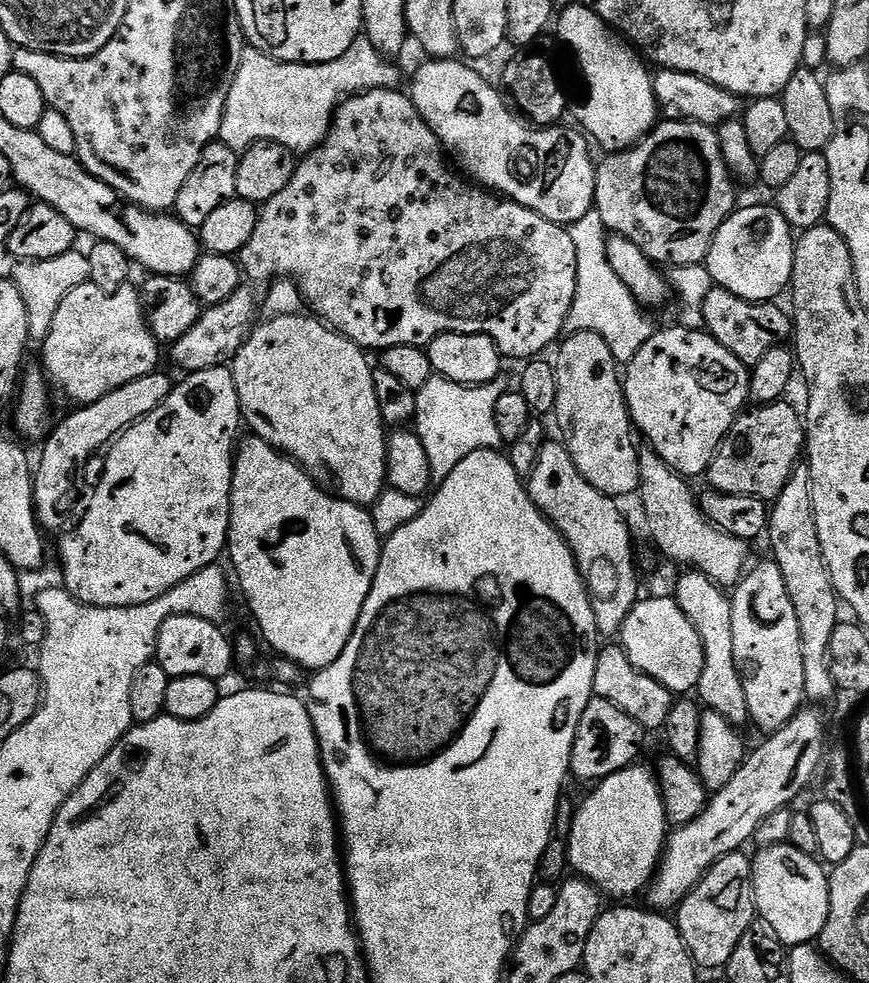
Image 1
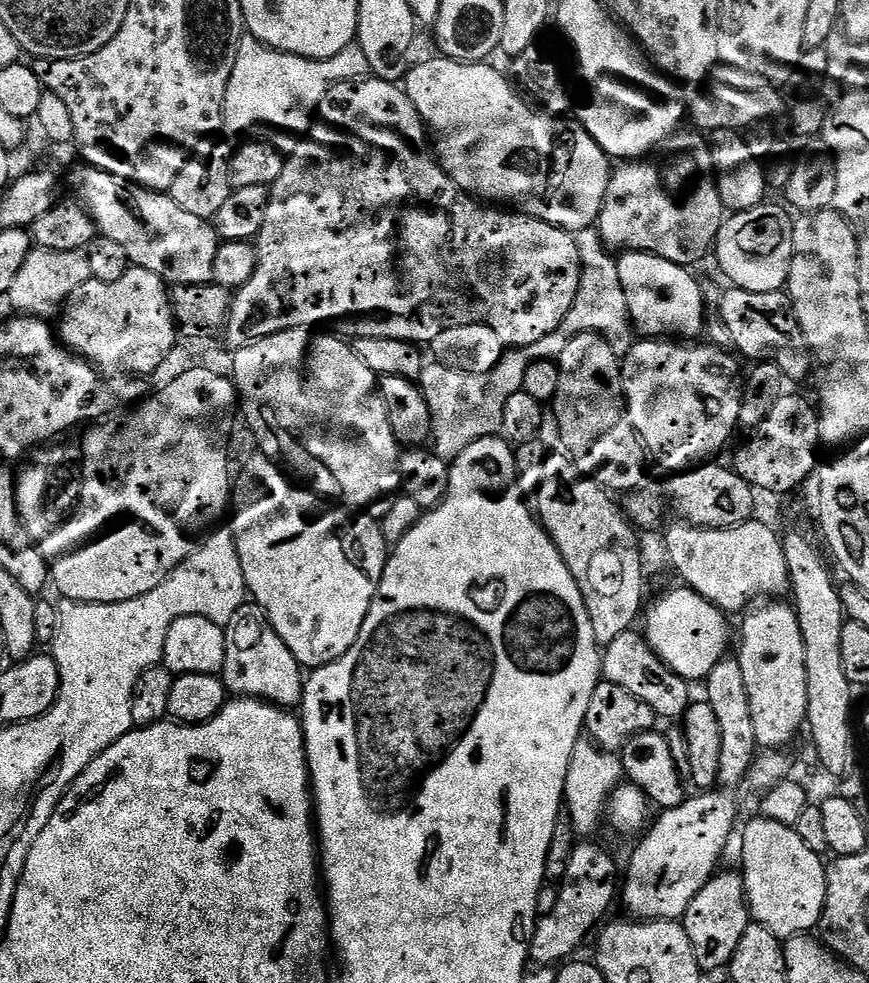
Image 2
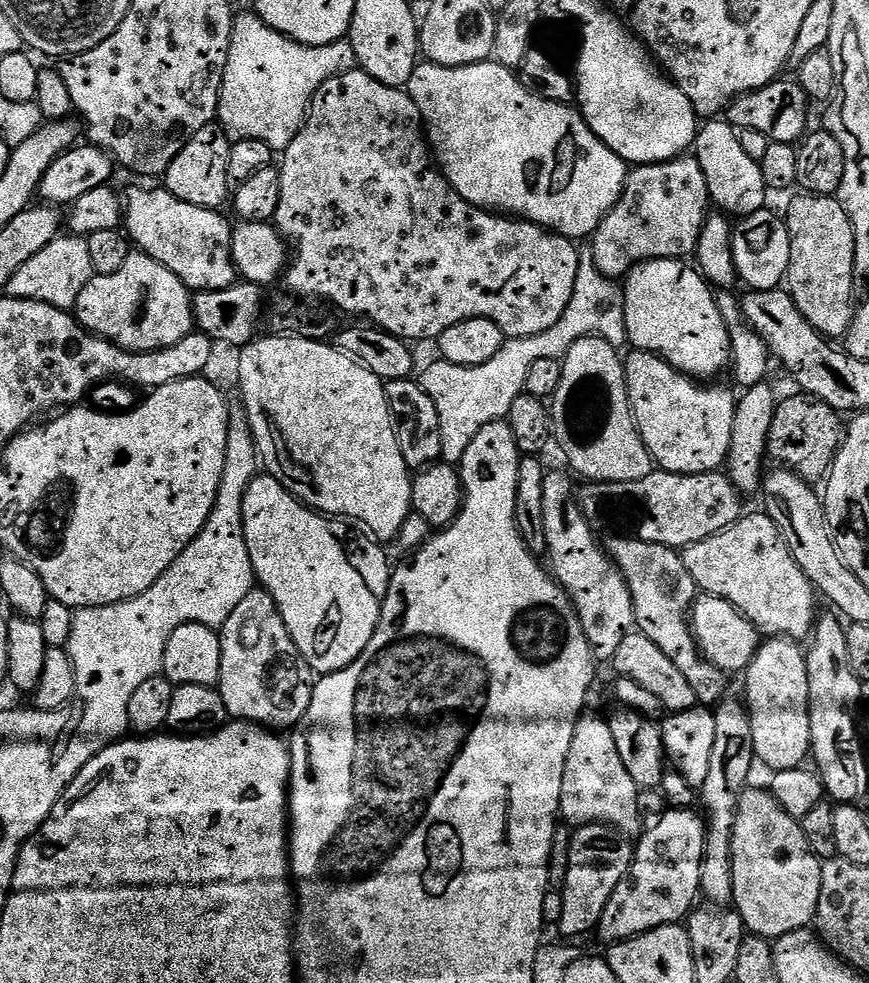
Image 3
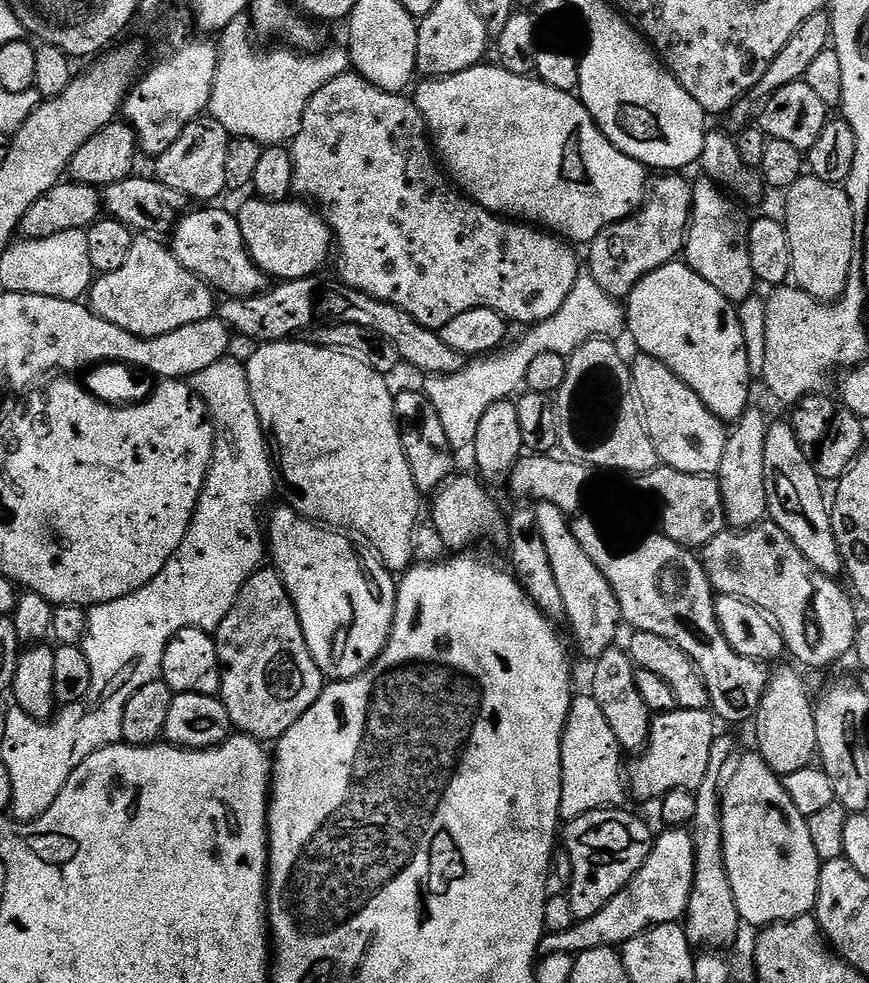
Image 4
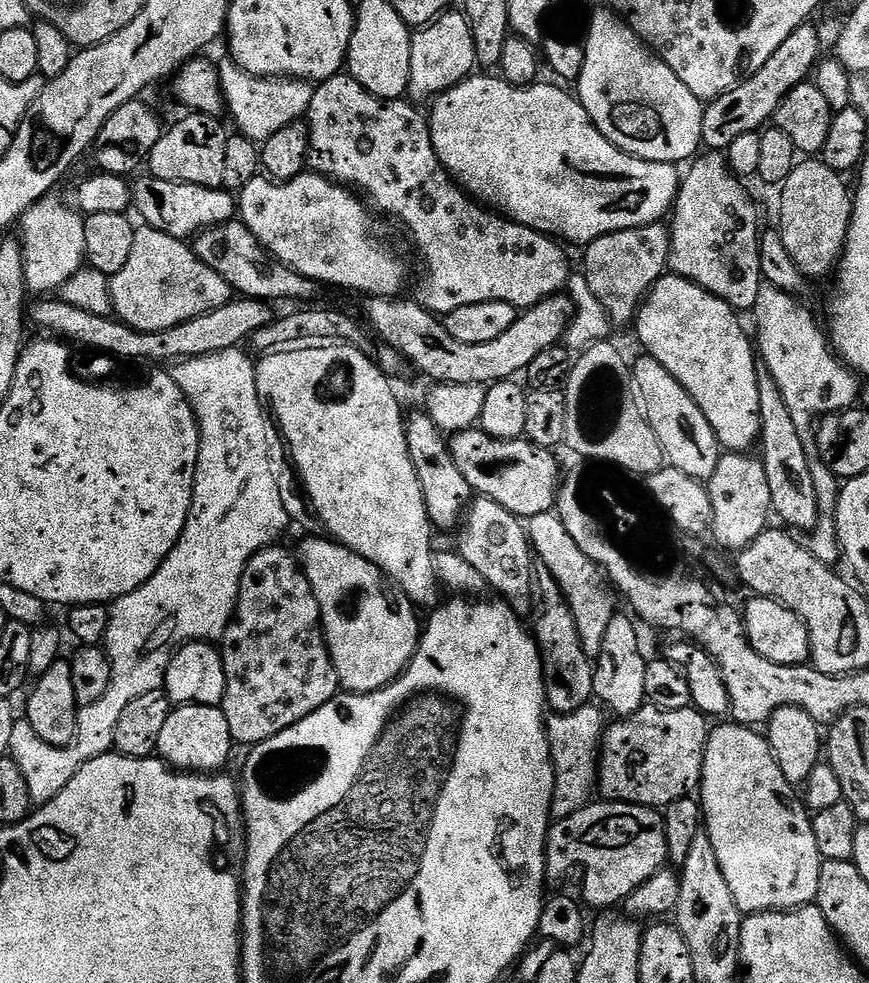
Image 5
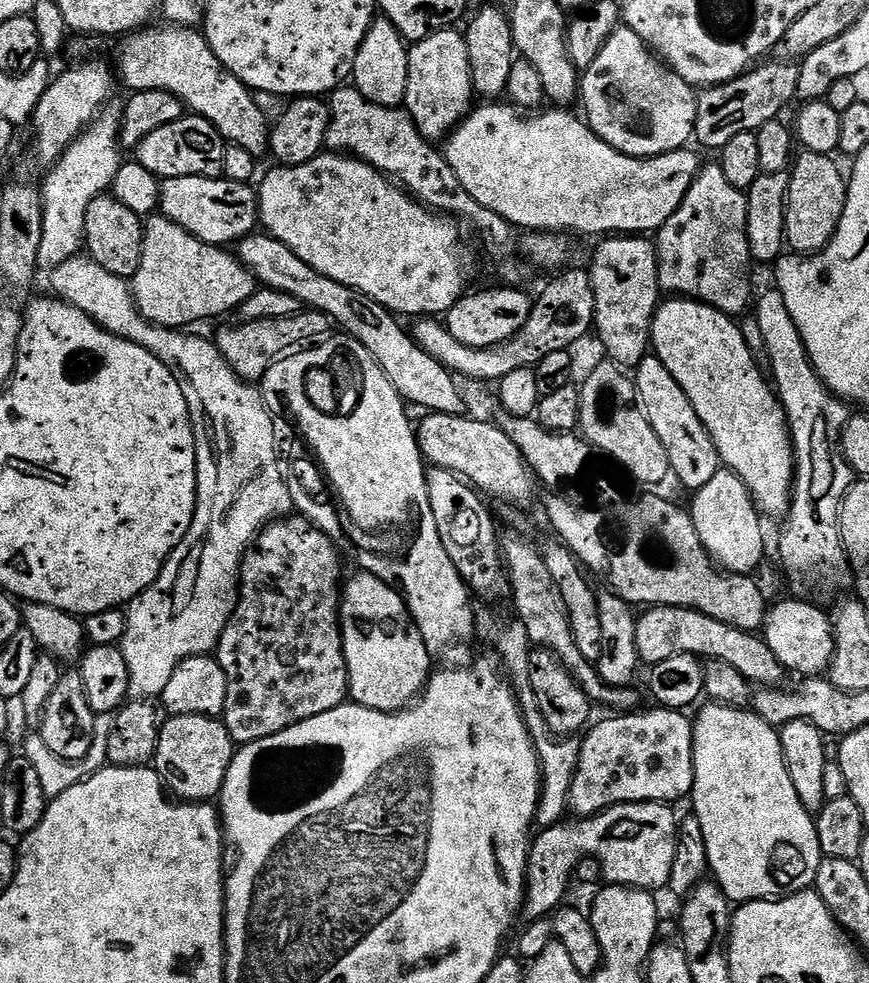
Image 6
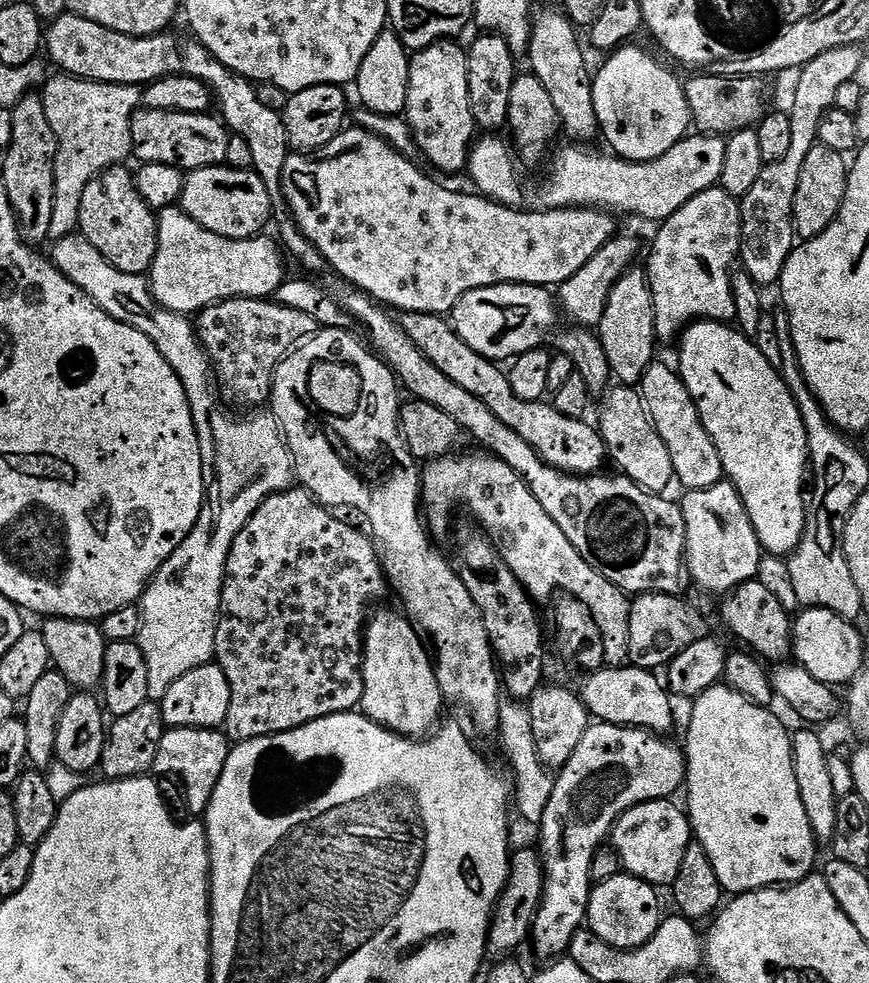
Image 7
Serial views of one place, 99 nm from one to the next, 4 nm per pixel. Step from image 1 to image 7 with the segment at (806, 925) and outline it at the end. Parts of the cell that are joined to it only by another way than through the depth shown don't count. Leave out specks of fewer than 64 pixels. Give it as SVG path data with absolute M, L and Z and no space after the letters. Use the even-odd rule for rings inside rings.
M717 686L706 690L701 696L695 697L692 708L692 717L688 720L688 737L682 740L684 758L686 761L686 793L688 804L686 811L688 820L692 823L692 835L695 843L702 846L702 850L710 858L710 865L723 888L728 894L753 892L759 888L774 888L797 884L813 875L816 864L816 847L818 841L810 826L810 818L806 818L806 809L802 806L802 794L798 794L798 778L794 778L794 762L792 761L792 738L789 729L784 729L784 724L763 704L750 702L742 694L738 694L727 686Z

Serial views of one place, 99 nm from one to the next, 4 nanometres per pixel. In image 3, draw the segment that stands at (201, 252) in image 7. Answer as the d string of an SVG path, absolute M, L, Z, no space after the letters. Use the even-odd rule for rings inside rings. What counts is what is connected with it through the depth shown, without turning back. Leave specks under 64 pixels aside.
M132 250L122 270L105 276L93 275L82 294L78 294L74 315L86 331L101 336L103 340L111 340L119 348L126 348L129 352L157 352L160 348L169 348L182 342L182 338L194 331L192 297L193 293L184 285L182 278L178 278L178 274L166 270L166 266L146 253Z

